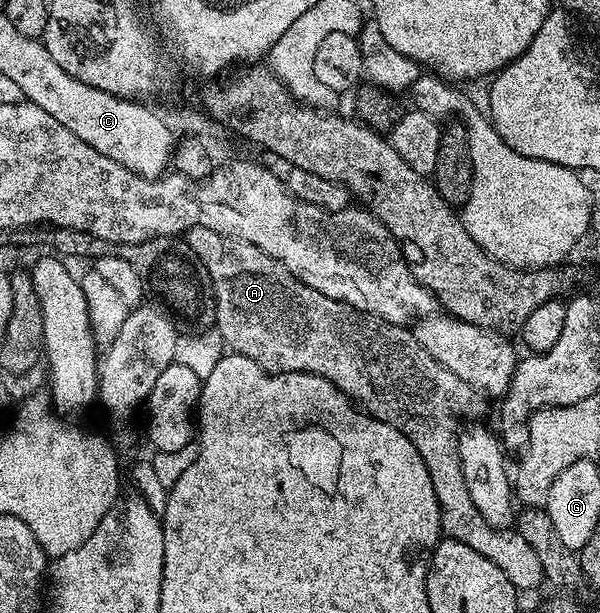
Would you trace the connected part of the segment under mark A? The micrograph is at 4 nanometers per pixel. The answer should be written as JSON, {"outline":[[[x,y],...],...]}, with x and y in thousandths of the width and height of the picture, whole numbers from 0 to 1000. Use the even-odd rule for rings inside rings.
{"outline":[[[323,370],[323,374],[315,375],[312,392],[315,392],[317,409],[323,413],[320,418],[325,421],[327,431],[333,434],[333,437],[335,432],[342,437],[342,445],[348,450],[350,462],[355,463],[355,504],[362,509],[362,529],[358,529],[358,537],[368,545],[373,561],[380,564],[387,574],[405,579],[412,586],[418,586],[433,602],[440,602],[445,608],[523,608],[525,612],[532,612],[538,618],[550,622],[572,646],[582,649],[583,656],[593,661],[597,669],[613,674],[615,679],[632,684],[638,690],[658,697],[672,710],[678,710],[678,716],[685,716],[692,736],[698,736],[703,760],[715,770],[715,788],[720,791],[725,808],[728,809],[728,827],[735,847],[737,871],[740,871],[747,881],[778,886],[778,892],[798,899],[798,905],[805,905],[805,912],[818,912],[818,918],[825,918],[825,925],[832,925],[832,931],[838,931],[838,938],[845,938],[845,945],[852,945],[852,951],[865,964],[888,961],[907,945],[908,935],[912,935],[910,923],[903,922],[892,894],[885,892],[883,886],[878,886],[878,879],[862,866],[852,866],[843,876],[833,876],[833,873],[828,871],[827,855],[818,853],[812,847],[805,847],[805,840],[798,840],[798,832],[792,829],[792,821],[785,821],[785,808],[778,808],[778,788],[772,788],[772,762],[765,755],[762,708],[777,684],[800,682],[795,679],[802,674],[800,651],[803,653],[803,649],[798,646],[797,636],[787,635],[778,625],[772,625],[772,618],[765,618],[765,612],[752,612],[752,605],[745,605],[745,599],[738,599],[730,592],[730,589],[688,551],[687,542],[683,542],[677,532],[653,530],[652,527],[645,527],[637,517],[627,517],[617,511],[608,511],[602,504],[585,501],[577,491],[560,491],[545,481],[538,481],[532,475],[525,475],[518,468],[512,468],[512,462],[505,462],[492,447],[485,442],[478,442],[478,436],[472,436],[472,429],[465,429],[452,416],[432,409],[432,403],[425,403],[410,393],[400,393],[397,387],[370,387],[367,380],[352,377],[345,370]]]}

